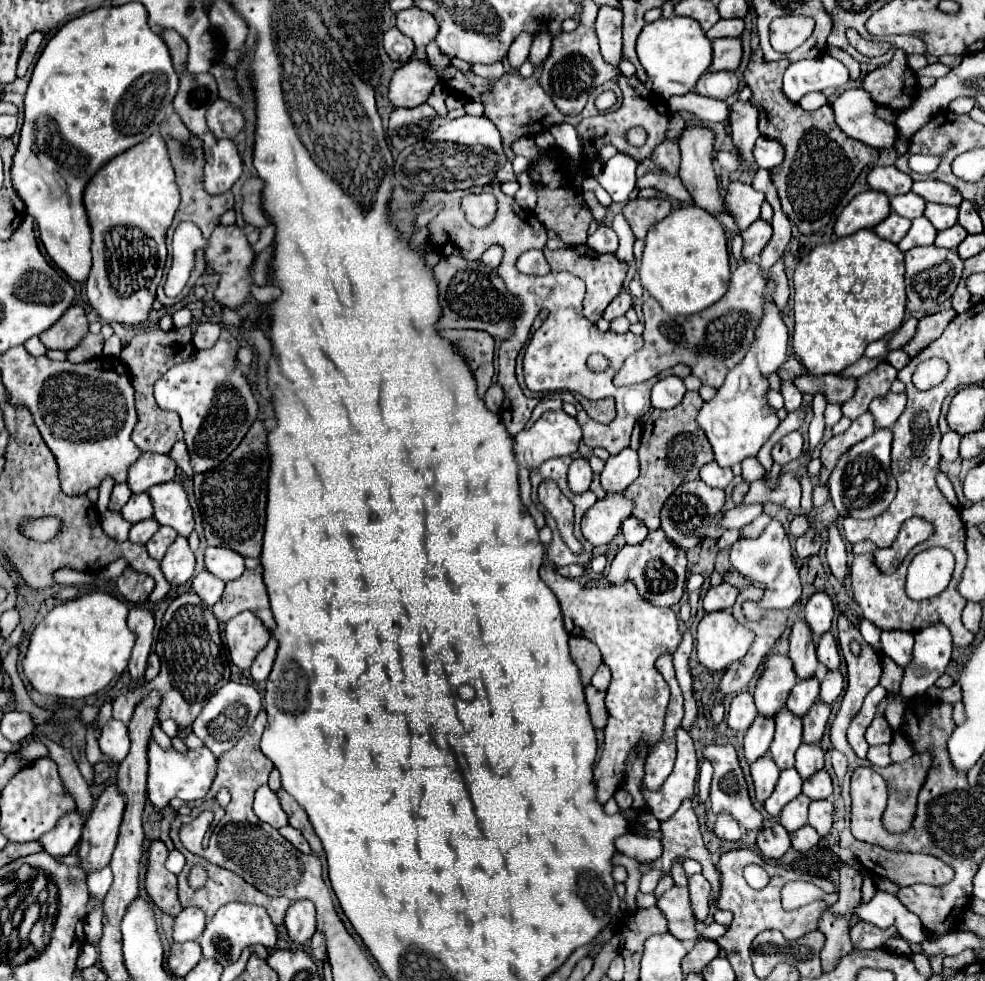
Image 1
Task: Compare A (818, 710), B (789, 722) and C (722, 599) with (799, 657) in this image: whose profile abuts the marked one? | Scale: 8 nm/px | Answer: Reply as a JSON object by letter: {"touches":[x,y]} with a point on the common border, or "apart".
{"A":"apart","B":"apart","C":"apart"}

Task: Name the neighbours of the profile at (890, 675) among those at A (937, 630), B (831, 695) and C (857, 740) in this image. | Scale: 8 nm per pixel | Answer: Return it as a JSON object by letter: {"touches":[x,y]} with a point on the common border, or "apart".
{"A":{"touches":[901,681]},"B":"apart","C":{"touches":[884,688]}}

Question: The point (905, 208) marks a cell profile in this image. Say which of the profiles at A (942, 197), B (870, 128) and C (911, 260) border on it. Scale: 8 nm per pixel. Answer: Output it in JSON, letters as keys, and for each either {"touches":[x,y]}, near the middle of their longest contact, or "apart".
{"A":{"touches":[919,195]},"B":"apart","C":"apart"}

